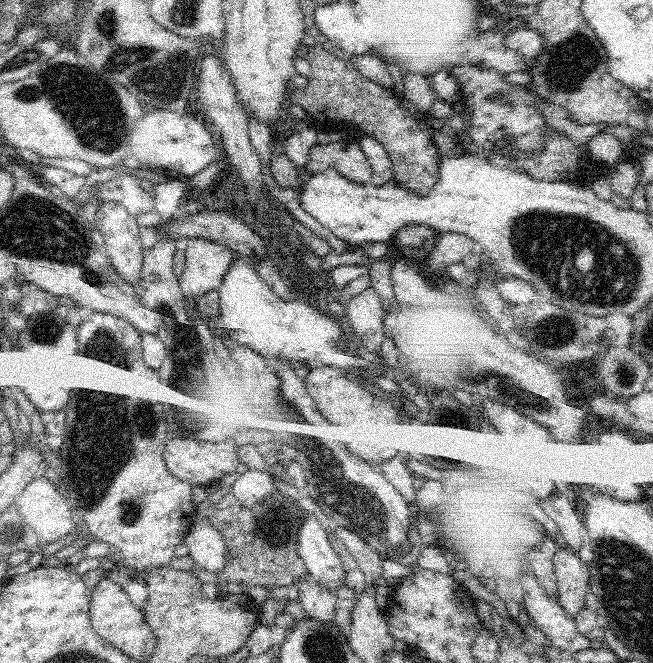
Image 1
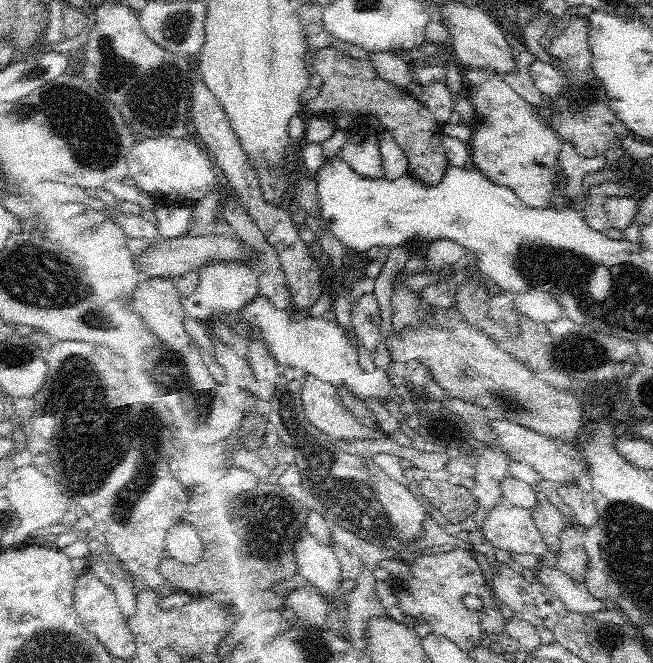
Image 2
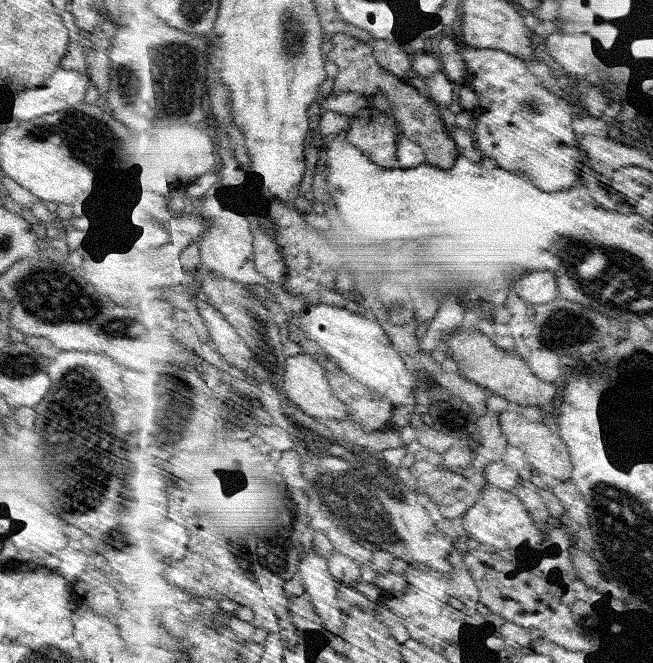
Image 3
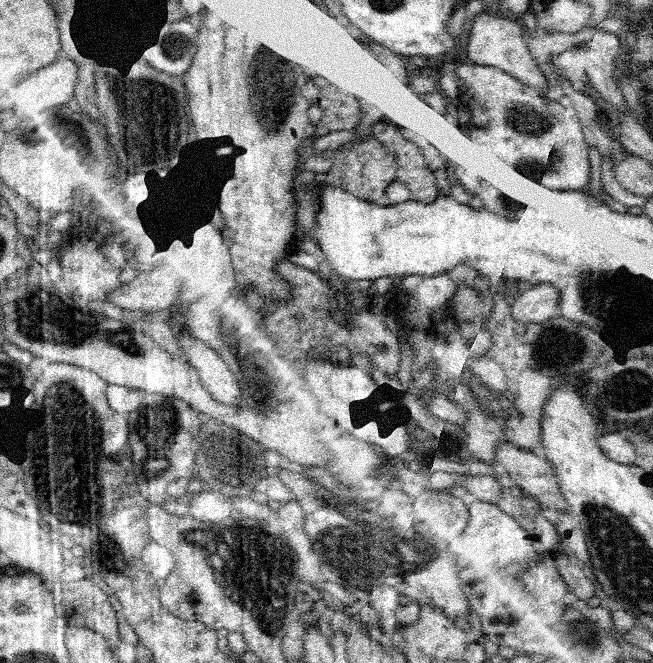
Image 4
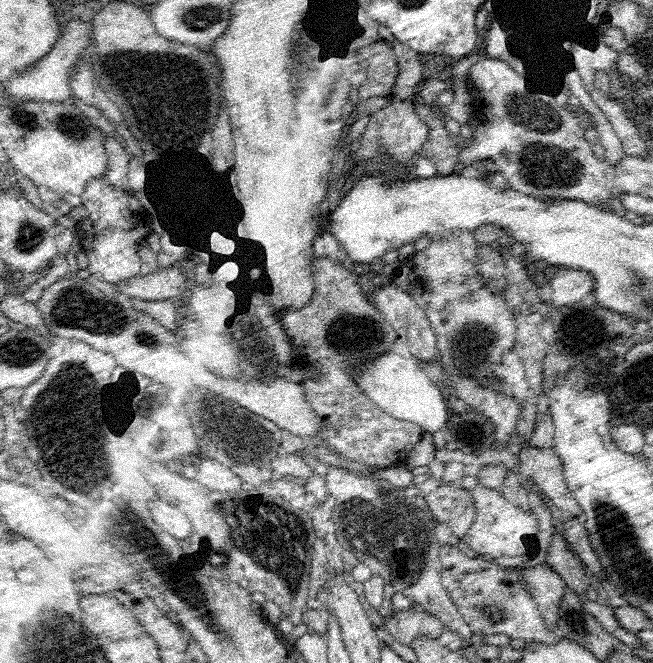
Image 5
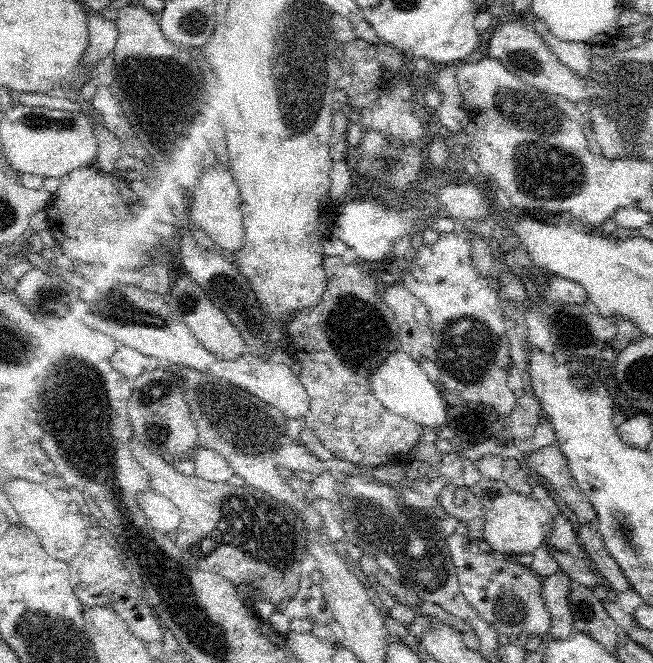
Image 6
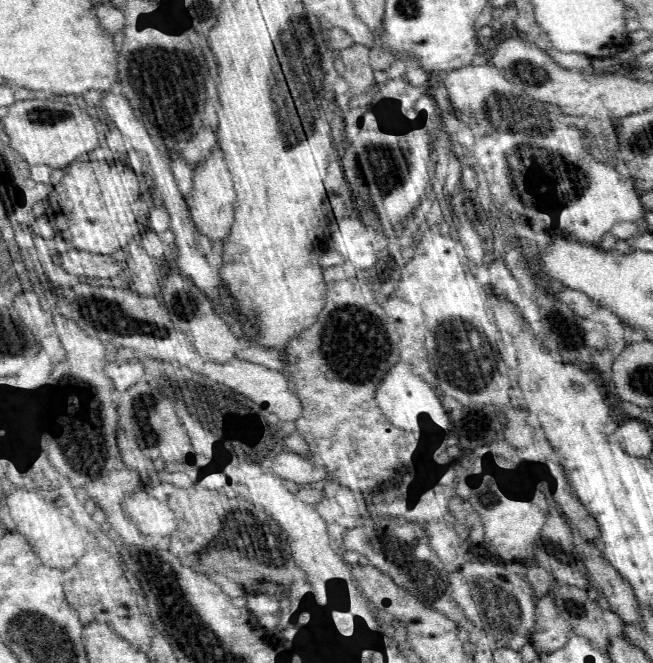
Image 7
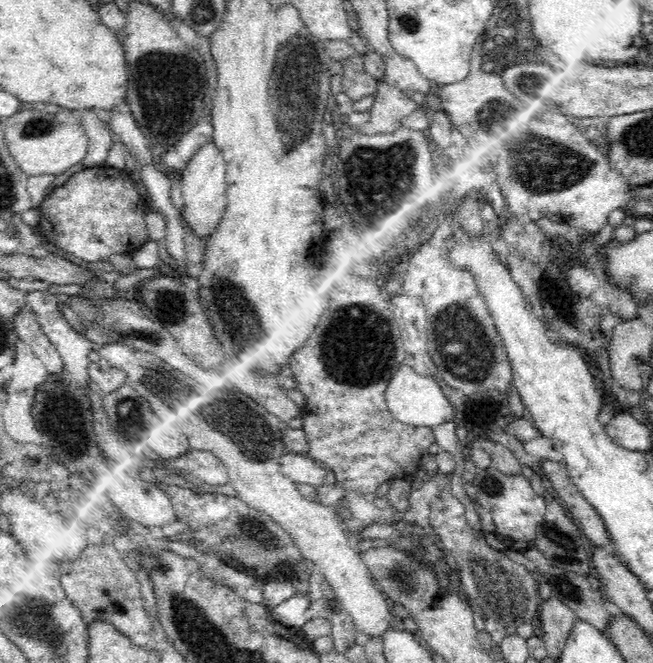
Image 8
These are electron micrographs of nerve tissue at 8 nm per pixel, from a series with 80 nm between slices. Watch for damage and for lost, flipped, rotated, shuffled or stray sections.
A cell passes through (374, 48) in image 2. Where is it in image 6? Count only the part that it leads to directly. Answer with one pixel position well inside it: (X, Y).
(430, 8)

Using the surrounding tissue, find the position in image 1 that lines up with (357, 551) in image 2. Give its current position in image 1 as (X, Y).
(364, 565)

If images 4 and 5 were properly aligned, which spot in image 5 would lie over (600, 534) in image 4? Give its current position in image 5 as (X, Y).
(603, 529)

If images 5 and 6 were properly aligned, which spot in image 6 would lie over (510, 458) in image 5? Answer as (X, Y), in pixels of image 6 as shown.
(513, 454)

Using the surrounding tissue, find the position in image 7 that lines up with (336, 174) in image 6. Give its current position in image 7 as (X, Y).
(332, 181)

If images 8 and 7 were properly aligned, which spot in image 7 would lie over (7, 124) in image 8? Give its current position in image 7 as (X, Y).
(11, 115)

